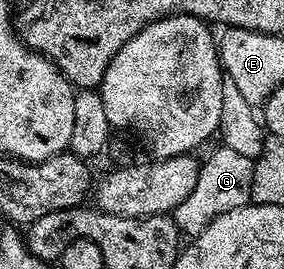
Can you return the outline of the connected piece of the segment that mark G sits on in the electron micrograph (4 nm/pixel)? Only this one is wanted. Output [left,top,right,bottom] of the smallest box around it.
[172,145,255,237]

